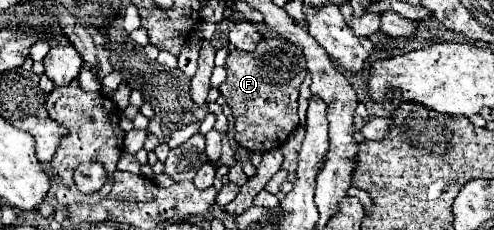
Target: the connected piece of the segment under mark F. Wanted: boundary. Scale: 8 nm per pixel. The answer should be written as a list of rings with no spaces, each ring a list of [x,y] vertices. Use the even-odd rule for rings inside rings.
[[[266,38],[254,52],[232,48],[226,70],[228,76],[220,86],[220,94],[232,108],[236,142],[250,152],[280,148],[288,134],[298,126],[298,88],[308,74],[302,50],[282,38]]]

